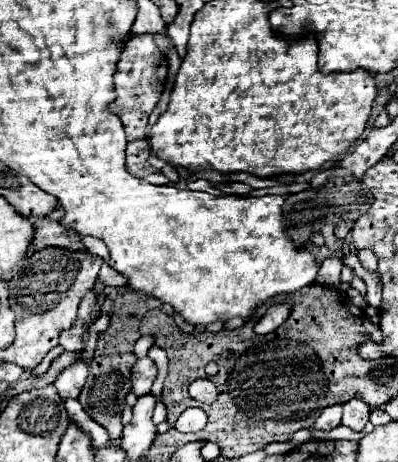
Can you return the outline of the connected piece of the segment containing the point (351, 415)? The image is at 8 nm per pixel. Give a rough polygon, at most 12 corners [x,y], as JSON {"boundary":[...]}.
{"boundary":[[347,400],[343,420],[353,432],[369,422],[369,406],[363,400]]}

